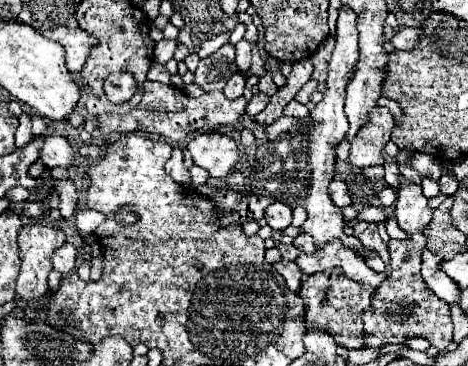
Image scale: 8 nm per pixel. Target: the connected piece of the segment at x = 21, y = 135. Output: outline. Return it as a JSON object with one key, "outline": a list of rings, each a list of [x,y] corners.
{"outline":[[[22,112],[20,116],[20,126],[16,130],[16,148],[22,148],[24,144],[28,144],[34,138],[32,134],[32,118],[28,112]]]}

